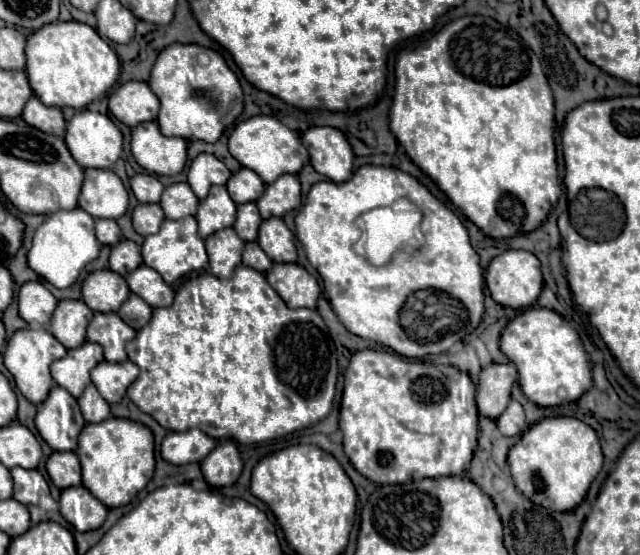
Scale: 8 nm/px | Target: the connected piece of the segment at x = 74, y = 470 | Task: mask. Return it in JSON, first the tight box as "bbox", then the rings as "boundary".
{"bbox":[46,451,82,489],"boundary":[[[54,451],[46,461],[46,471],[58,489],[66,489],[82,483],[80,461],[72,451]]]}

